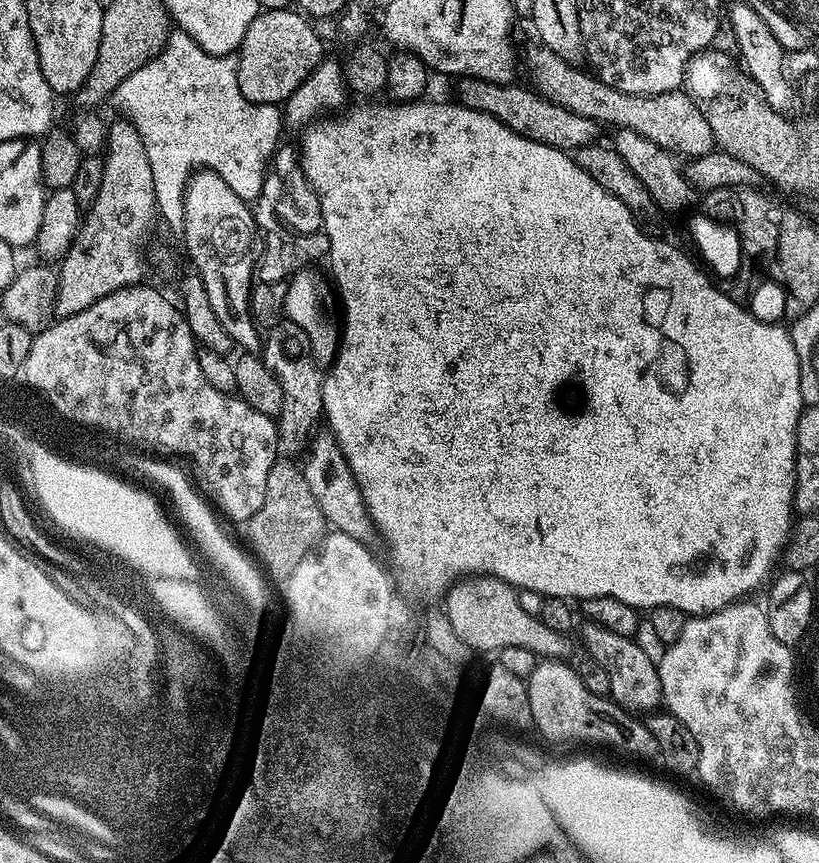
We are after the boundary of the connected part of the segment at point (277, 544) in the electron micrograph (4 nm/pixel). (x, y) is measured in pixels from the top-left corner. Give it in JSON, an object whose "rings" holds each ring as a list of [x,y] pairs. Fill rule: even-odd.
{"rings":[[[277,458],[274,466],[270,466],[270,475],[266,477],[266,502],[262,502],[262,510],[254,514],[246,522],[248,540],[257,561],[269,577],[287,578],[315,549],[318,541],[325,535],[326,521],[318,502],[314,502],[314,494],[306,483],[304,469],[292,460]]]}

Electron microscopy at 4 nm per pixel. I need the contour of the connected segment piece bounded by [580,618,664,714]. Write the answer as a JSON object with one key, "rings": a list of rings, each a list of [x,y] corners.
{"rings":[[[592,619],[583,622],[585,624],[580,628],[580,640],[584,643],[584,652],[606,670],[610,680],[607,695],[621,708],[633,714],[648,714],[659,709],[664,698],[660,669],[657,664],[650,662],[649,656],[642,651],[642,646],[638,646],[633,637],[614,634],[614,630],[606,630],[606,626],[596,624]]]}

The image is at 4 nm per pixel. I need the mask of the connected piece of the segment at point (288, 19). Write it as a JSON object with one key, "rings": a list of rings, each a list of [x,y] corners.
{"rings":[[[291,7],[261,11],[250,22],[250,30],[246,30],[236,56],[238,90],[250,103],[283,105],[325,59],[324,44],[312,24],[309,17]]]}

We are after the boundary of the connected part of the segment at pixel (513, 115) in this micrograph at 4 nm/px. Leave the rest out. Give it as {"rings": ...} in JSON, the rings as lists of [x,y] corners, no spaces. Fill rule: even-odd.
{"rings":[[[461,76],[455,84],[455,103],[463,108],[478,110],[482,114],[498,118],[498,122],[502,122],[511,132],[530,138],[534,142],[542,142],[546,146],[561,148],[562,151],[572,154],[582,145],[593,143],[597,139],[598,125],[595,120],[582,118],[582,114],[574,114],[542,98],[531,87],[519,88],[516,82],[495,84],[473,76]]]}

